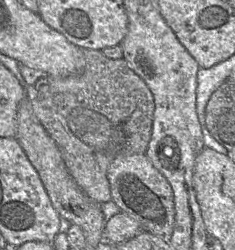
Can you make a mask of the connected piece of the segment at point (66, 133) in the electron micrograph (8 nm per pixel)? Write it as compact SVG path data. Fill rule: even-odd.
M83 49L83 53L86 68L81 75L48 76L25 88L35 116L58 145L71 177L87 196L101 204L112 199L107 177L112 160L118 155L146 153L155 102L146 83L124 58L109 59L91 49Z

